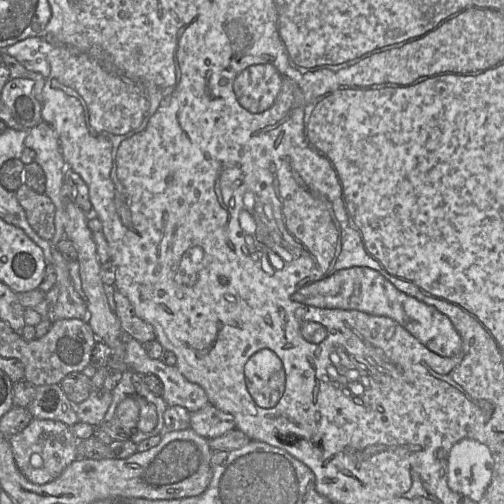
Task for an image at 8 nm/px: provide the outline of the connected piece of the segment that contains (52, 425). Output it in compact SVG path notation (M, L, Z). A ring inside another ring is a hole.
M33 418L21 432L8 438L15 463L25 478L34 484L46 484L56 479L74 460L77 459L79 440L71 427L63 422Z

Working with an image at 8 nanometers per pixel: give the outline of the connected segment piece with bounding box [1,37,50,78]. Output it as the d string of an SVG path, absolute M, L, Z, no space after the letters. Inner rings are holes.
M28 37L1 51L14 57L27 70L38 72L45 78L50 74L50 65L41 52L40 37Z

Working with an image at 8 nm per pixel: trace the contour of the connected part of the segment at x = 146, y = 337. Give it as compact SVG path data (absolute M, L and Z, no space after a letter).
M116 289L114 290L114 301L116 304L115 314L127 336L141 344L156 339L154 328L136 315L128 298Z

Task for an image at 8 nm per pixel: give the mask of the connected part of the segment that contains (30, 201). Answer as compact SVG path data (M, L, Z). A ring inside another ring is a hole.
M25 183L16 191L32 229L43 239L51 240L55 233L55 206L45 193L37 193Z

